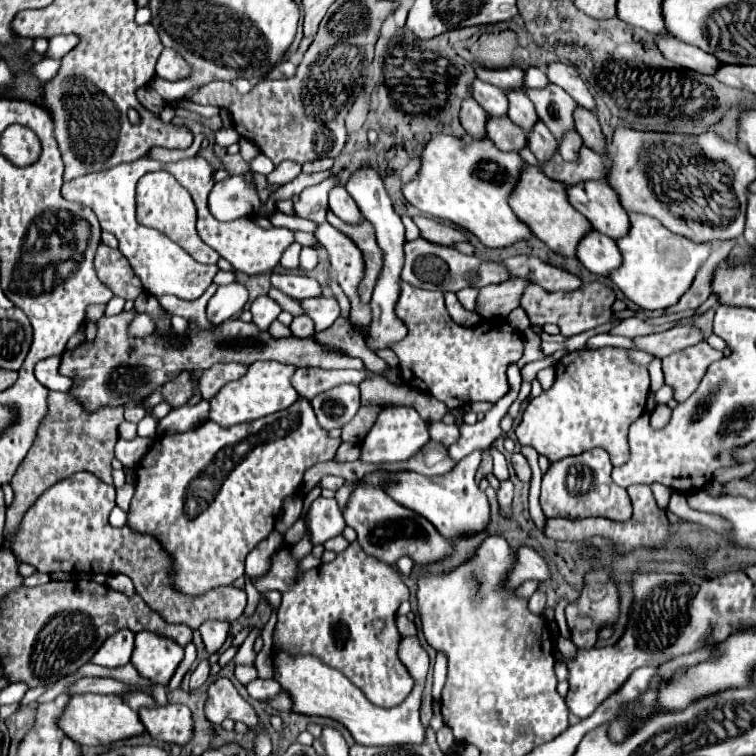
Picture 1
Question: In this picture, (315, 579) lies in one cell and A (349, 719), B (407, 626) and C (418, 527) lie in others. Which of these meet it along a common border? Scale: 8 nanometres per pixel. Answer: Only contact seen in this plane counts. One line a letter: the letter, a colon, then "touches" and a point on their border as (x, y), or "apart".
A: touches (352, 682)
B: touches (397, 627)
C: touches (373, 556)

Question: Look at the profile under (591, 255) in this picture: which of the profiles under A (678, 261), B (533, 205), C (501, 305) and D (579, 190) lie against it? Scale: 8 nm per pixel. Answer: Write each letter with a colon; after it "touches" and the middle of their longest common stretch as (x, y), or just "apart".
A: touches (620, 254)
B: touches (580, 241)
C: apart
D: touches (604, 234)

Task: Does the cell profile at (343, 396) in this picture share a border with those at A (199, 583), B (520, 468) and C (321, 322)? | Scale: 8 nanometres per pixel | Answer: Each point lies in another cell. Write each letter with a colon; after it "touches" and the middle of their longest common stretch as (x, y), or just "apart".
A: touches (316, 417)
B: apart
C: apart

